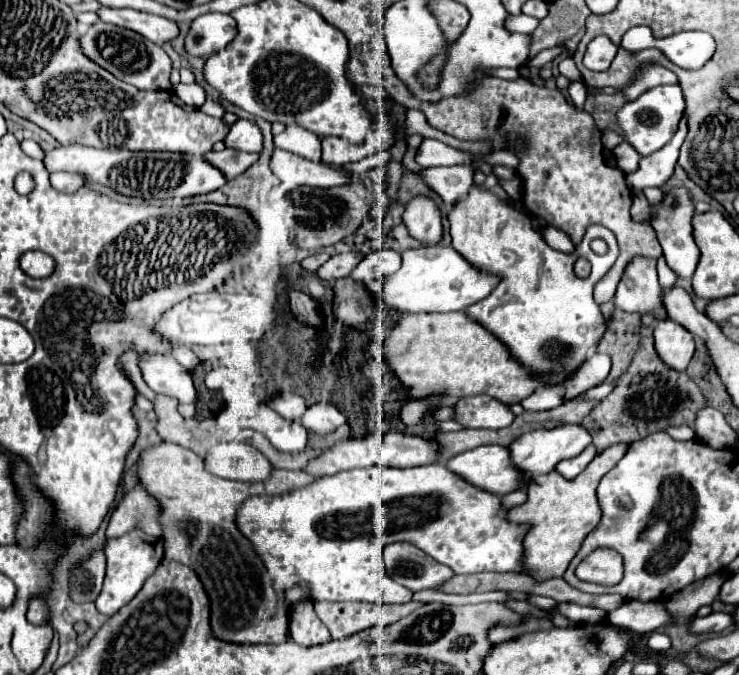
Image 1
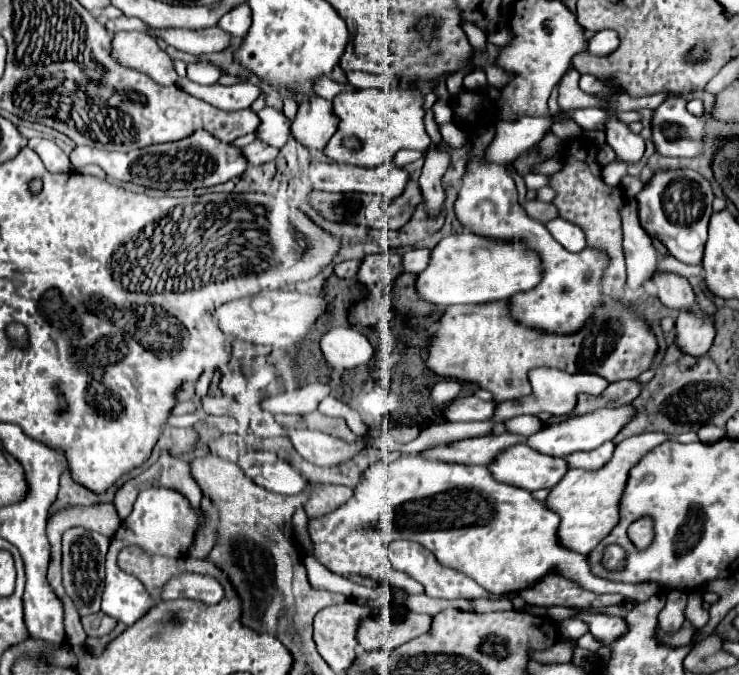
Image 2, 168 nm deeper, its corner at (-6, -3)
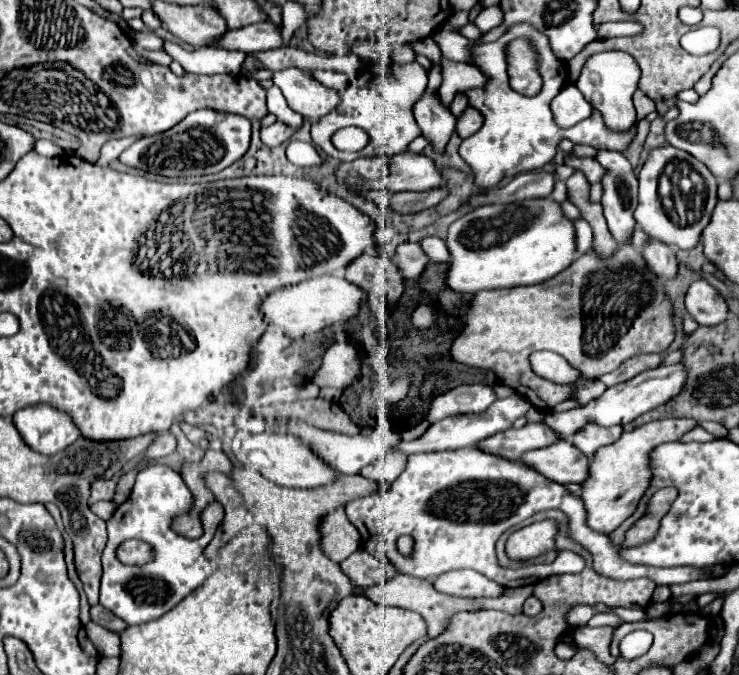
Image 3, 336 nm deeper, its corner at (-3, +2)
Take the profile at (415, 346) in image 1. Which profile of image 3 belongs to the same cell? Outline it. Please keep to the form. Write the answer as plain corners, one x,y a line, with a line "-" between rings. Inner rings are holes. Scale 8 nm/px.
624,244
618,248
616,258
600,260
594,252
588,252
578,260
574,260
558,276
546,280
544,284
474,294
470,308
464,316
464,328
450,346
450,356
460,364
494,372
500,382
493,386
498,398
506,398
516,390
518,394
526,396
534,408
548,412
556,404
568,400
568,392
564,392
564,388
556,388
556,384
536,376
530,370
528,356
532,352
536,350
558,352
562,358
568,360
568,364
580,368
584,376
600,378
602,374
614,372
628,358
664,352
672,340
674,340
672,306
662,290
662,280
654,276
652,270
644,264
640,252
636,252
630,244

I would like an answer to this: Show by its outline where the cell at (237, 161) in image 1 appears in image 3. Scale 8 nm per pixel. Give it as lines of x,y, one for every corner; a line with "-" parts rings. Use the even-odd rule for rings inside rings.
276,122
276,124
272,124
272,126
260,130
260,138
262,138
262,142
264,142
268,148
280,146
280,144
286,142
292,134
294,134
292,128
284,126
284,124
280,124
280,122

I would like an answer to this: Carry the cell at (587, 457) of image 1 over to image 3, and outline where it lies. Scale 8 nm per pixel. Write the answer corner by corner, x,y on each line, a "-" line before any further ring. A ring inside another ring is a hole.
592,424
592,428
584,428
584,432
578,432
578,436
572,438
572,444
584,452
584,456
592,458
594,452
602,446
608,446
612,442
616,442
622,434
622,428
596,428
596,424

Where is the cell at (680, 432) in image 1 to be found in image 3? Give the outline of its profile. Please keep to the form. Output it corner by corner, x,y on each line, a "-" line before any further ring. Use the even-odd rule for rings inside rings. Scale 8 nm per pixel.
694,426
690,432
686,432
680,440
684,440
684,442
692,442
692,440
696,440
696,442
708,442
708,440
712,440
714,436
712,434
708,434
702,426

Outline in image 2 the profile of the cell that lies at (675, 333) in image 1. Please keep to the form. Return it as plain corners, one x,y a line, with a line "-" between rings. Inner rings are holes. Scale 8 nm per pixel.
699,307
691,311
681,311
675,331
677,343
683,353
689,353
693,357
703,357
715,339
715,325
713,321
707,321
707,313
703,313

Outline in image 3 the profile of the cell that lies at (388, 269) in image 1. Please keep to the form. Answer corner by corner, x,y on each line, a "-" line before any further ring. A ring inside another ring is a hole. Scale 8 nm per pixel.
428,236
428,238
422,238
420,240
420,248
422,252
428,256
430,262
448,262
448,248
444,244
444,240
440,238
434,238
434,236

